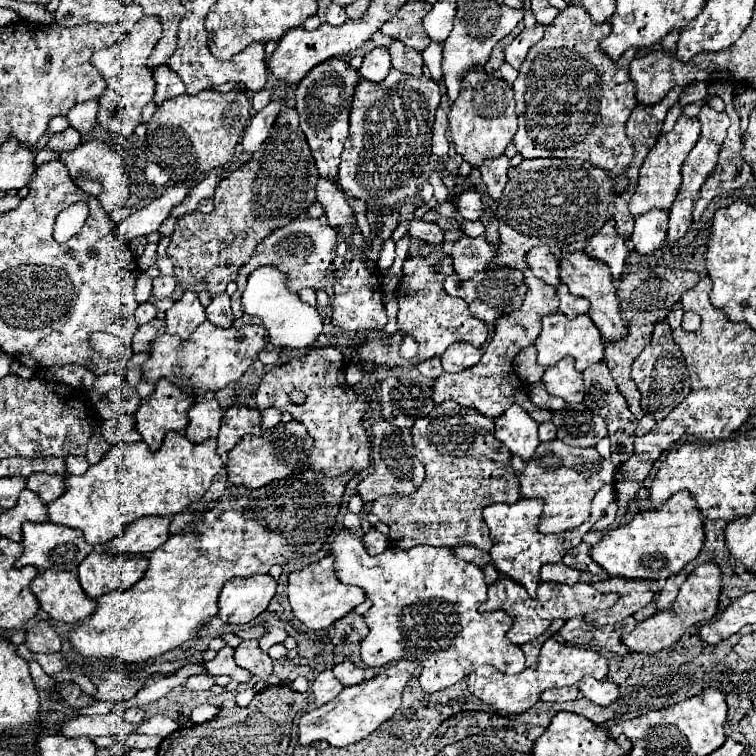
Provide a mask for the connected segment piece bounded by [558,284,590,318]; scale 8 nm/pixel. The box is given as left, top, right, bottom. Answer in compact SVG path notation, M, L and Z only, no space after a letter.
M564 284L558 286L558 298L560 298L560 312L568 318L576 318L580 314L588 314L588 300L582 300L580 296L572 296Z

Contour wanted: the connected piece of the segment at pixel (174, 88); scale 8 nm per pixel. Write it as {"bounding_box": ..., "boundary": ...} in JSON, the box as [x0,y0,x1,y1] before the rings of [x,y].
{"bounding_box":[154,64,186,104],"boundary":[[[166,64],[154,68],[154,80],[156,80],[156,92],[154,92],[154,102],[156,104],[162,104],[164,100],[174,98],[174,96],[180,96],[180,94],[186,92],[184,82]]]}

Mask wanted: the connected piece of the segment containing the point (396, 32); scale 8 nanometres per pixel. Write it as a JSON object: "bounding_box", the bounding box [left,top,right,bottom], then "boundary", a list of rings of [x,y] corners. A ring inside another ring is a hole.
{"bounding_box":[380,2,430,52],"boundary":[[[410,2],[410,4],[404,4],[392,16],[392,20],[388,20],[380,28],[380,32],[392,36],[394,40],[400,40],[406,48],[422,52],[430,44],[424,28],[422,28],[422,18],[428,14],[428,10],[430,10],[428,2]]]}

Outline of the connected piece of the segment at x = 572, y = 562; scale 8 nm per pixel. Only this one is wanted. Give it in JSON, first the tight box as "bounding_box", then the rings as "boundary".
{"bounding_box":[562,542,604,574],"boundary":[[[582,542],[576,548],[572,548],[572,552],[568,552],[562,558],[562,562],[566,566],[576,568],[576,570],[586,570],[586,572],[592,572],[592,574],[602,574],[604,570],[596,562],[592,562],[592,558],[588,556],[588,550],[590,550],[590,546],[586,542]]]}

